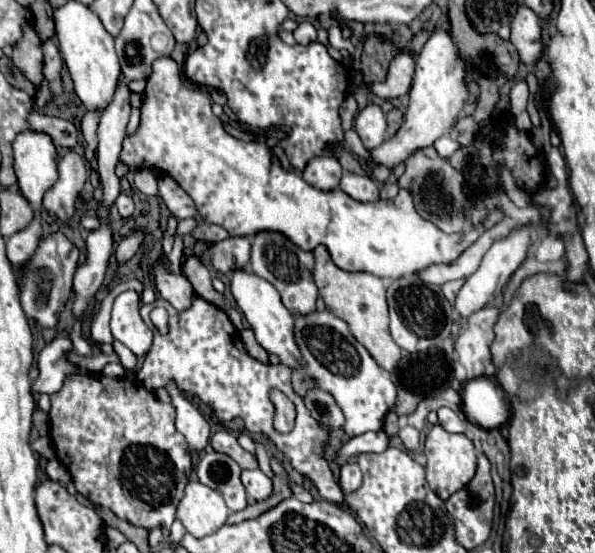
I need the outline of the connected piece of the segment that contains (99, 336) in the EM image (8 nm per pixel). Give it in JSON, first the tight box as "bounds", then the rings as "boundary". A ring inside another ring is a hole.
{"bounds":[92,279,142,343],"boundary":[[[132,279],[132,281],[122,281],[116,287],[110,289],[110,293],[104,297],[104,305],[100,309],[100,313],[96,315],[96,321],[92,323],[92,341],[94,343],[114,343],[114,337],[110,333],[110,311],[112,311],[112,303],[114,299],[128,291],[128,289],[136,289],[138,293],[142,293],[142,283]]]}

